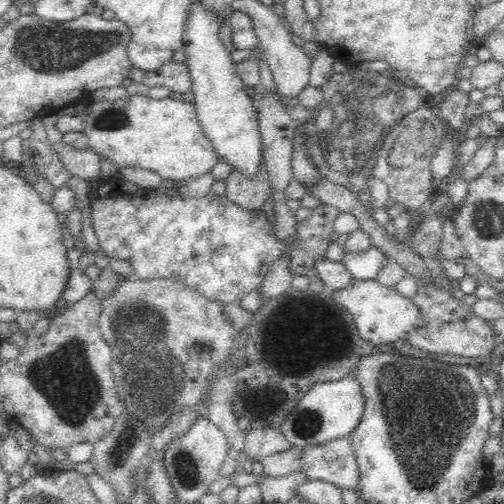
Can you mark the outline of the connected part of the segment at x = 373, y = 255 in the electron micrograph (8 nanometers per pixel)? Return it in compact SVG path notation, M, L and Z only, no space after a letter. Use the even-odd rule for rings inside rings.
M378 248L366 252L344 252L342 266L354 280L376 280L378 270L384 264L384 254Z

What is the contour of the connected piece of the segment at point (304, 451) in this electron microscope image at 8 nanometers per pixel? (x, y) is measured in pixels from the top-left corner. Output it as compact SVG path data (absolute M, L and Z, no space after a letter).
M350 436L298 448L298 472L308 480L332 482L338 488L356 488L358 470Z

